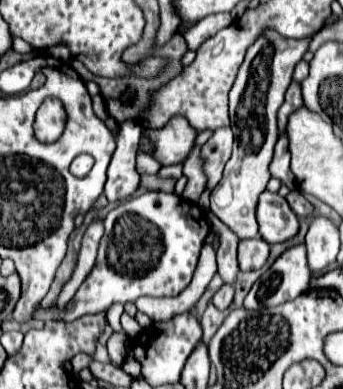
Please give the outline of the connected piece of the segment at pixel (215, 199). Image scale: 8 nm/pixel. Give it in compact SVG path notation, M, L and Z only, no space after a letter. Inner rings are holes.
M266 30L250 52L246 52L244 64L230 90L230 122L234 132L234 152L224 168L224 176L210 194L210 210L218 216L238 238L256 238L258 198L266 190L270 180L268 164L272 160L274 144L278 138L276 112L284 102L286 88L292 82L294 66L308 52L312 36L302 40L288 40L274 30Z

